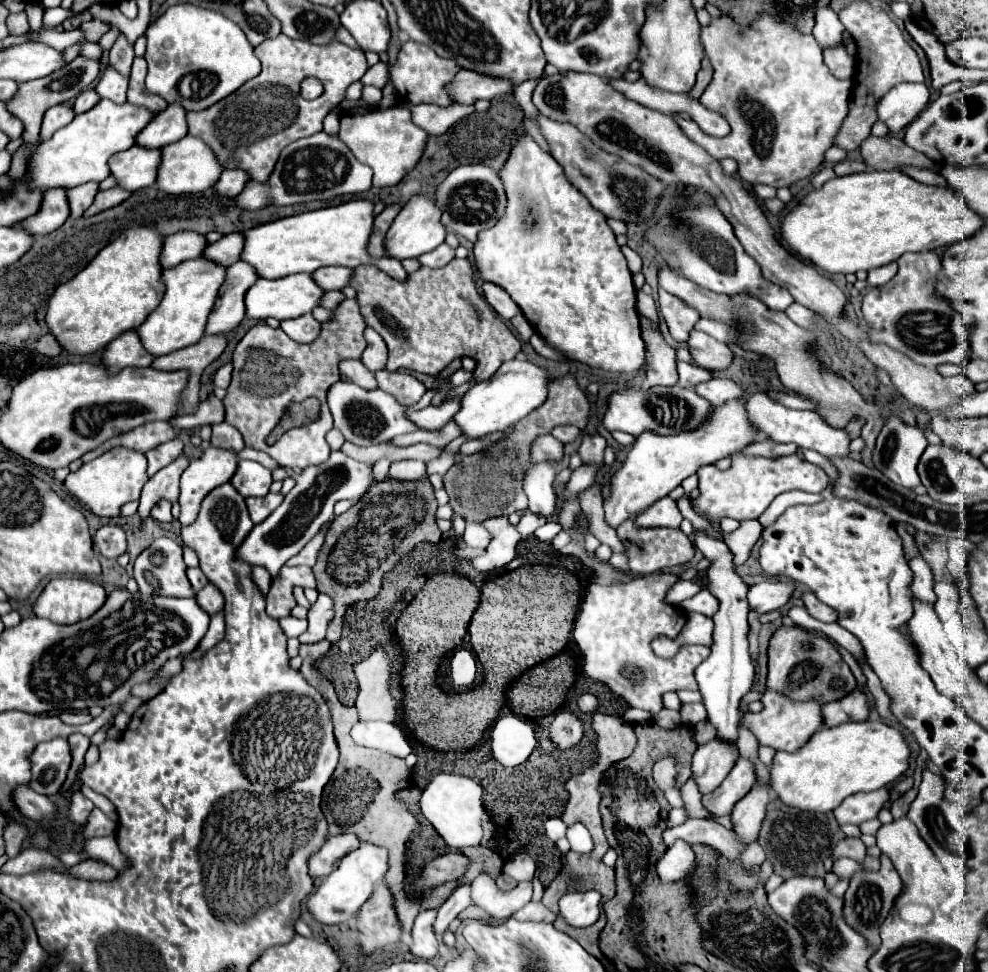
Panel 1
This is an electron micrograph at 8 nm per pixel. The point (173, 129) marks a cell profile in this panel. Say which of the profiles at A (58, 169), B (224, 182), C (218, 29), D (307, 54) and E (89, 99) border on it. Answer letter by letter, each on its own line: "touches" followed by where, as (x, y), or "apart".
A: touches (141, 129)
B: apart
C: touches (179, 104)
D: touches (186, 121)
E: apart

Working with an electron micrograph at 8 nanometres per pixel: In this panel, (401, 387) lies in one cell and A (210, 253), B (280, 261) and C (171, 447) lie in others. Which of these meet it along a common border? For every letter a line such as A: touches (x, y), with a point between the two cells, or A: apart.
A: apart
B: apart
C: apart

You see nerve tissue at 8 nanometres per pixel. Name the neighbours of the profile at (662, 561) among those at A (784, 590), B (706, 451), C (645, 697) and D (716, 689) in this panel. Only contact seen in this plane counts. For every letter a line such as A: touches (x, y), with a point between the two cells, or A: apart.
A: apart
B: touches (624, 522)
C: touches (646, 574)
D: touches (693, 544)

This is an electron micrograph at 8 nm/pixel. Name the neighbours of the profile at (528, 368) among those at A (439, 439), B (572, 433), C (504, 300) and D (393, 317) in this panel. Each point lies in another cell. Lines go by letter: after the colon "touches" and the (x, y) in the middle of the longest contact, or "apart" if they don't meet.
A: touches (455, 425)
B: apart
C: apart
D: touches (497, 370)

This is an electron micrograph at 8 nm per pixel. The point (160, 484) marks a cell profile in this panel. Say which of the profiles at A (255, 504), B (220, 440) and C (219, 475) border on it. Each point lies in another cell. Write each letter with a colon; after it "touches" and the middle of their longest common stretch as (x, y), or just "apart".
A: apart
B: apart
C: touches (179, 480)

